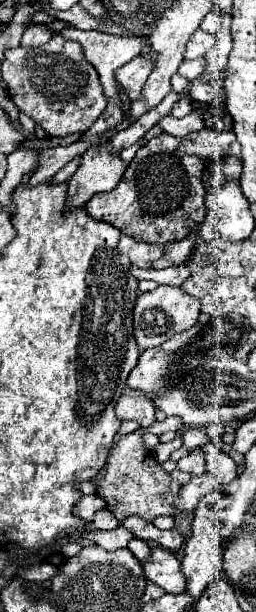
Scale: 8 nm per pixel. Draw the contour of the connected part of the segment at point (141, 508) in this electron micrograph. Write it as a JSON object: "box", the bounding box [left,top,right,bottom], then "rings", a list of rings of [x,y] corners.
{"box":[97,417,181,521],"rings":[[[167,417],[161,423],[153,423],[151,427],[139,429],[121,441],[115,441],[107,459],[107,473],[99,481],[97,493],[105,499],[107,509],[123,521],[129,515],[137,515],[145,521],[153,521],[157,515],[173,515],[173,501],[179,491],[179,483],[171,481],[169,473],[161,469],[161,465],[155,461],[155,457],[143,447],[141,435],[143,433],[167,433],[167,431],[177,431],[181,427],[181,417]]]}

